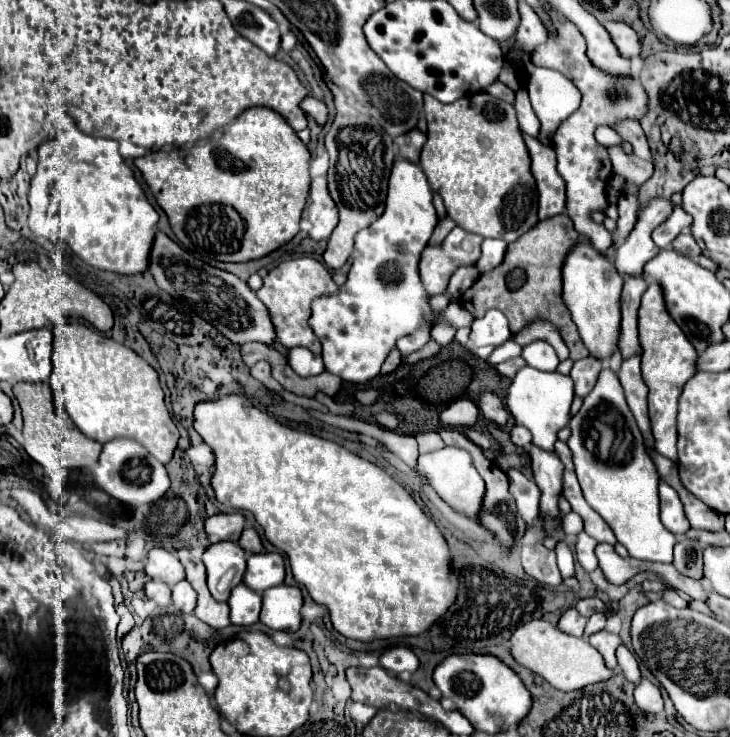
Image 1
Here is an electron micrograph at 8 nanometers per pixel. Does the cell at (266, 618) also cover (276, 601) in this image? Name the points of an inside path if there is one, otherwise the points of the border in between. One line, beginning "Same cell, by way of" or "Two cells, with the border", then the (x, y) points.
Same cell, by way of (275, 610)

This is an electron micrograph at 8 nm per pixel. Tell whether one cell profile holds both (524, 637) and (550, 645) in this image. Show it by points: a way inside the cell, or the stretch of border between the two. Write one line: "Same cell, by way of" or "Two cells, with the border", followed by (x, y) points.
Same cell, by way of (537, 639)

